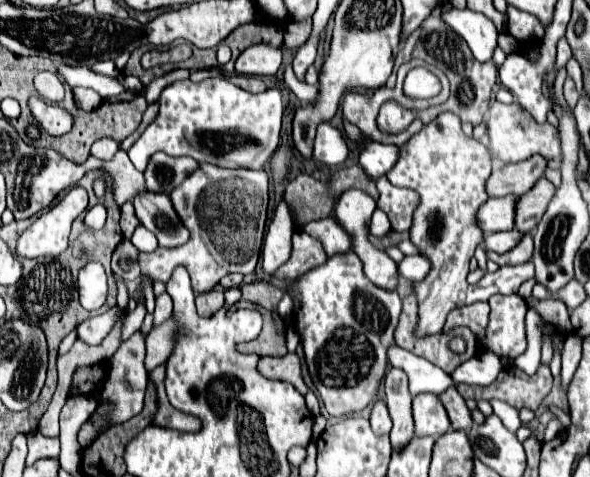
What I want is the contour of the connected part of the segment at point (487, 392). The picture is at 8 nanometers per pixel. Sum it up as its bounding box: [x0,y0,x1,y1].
[457,364,553,412]

